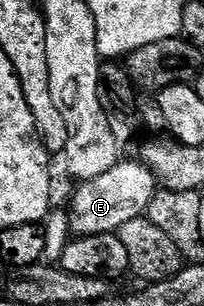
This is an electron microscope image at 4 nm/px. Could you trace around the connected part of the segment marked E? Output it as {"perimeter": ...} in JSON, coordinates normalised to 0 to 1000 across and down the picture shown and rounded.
{"perimeter":[[[598,520],[534,559],[505,559],[505,572],[392,595],[373,611],[382,618],[358,631],[358,660],[328,670],[328,693],[338,745],[387,775],[574,761],[603,729],[642,729],[642,716],[696,706],[725,686],[750,641],[779,624],[750,565],[672,520]]]}

